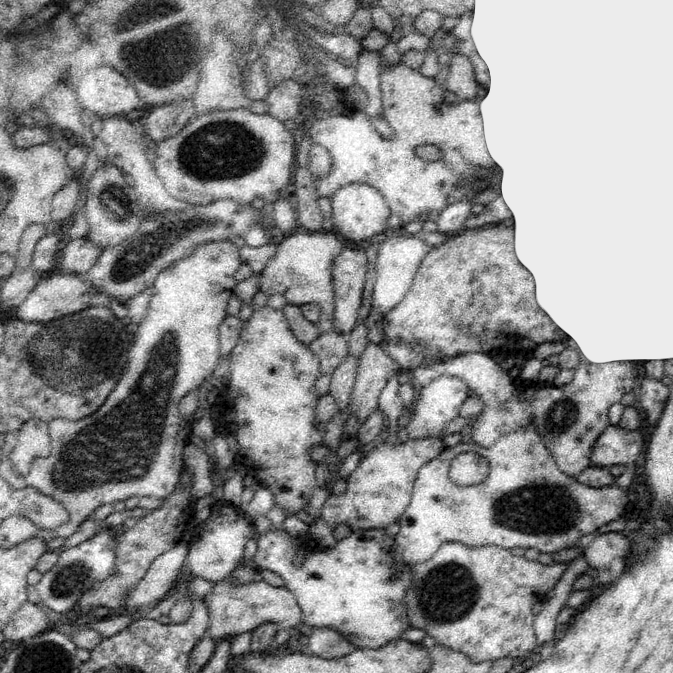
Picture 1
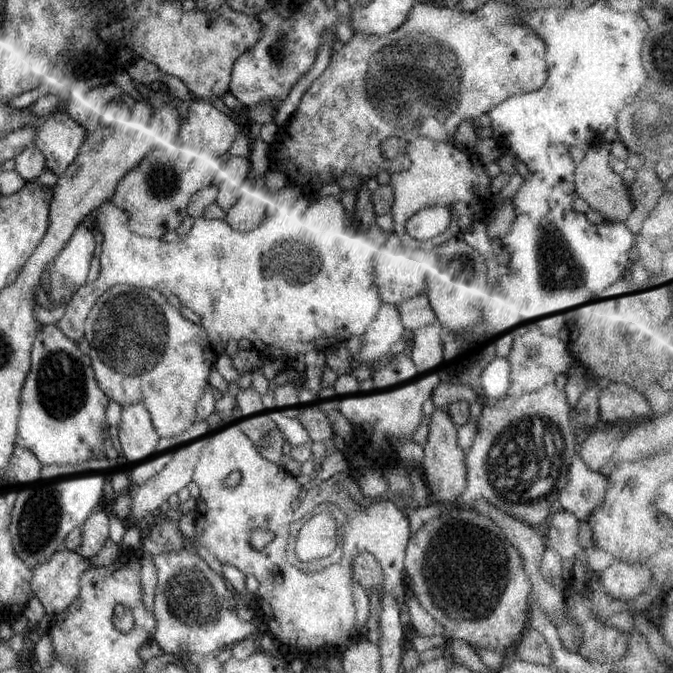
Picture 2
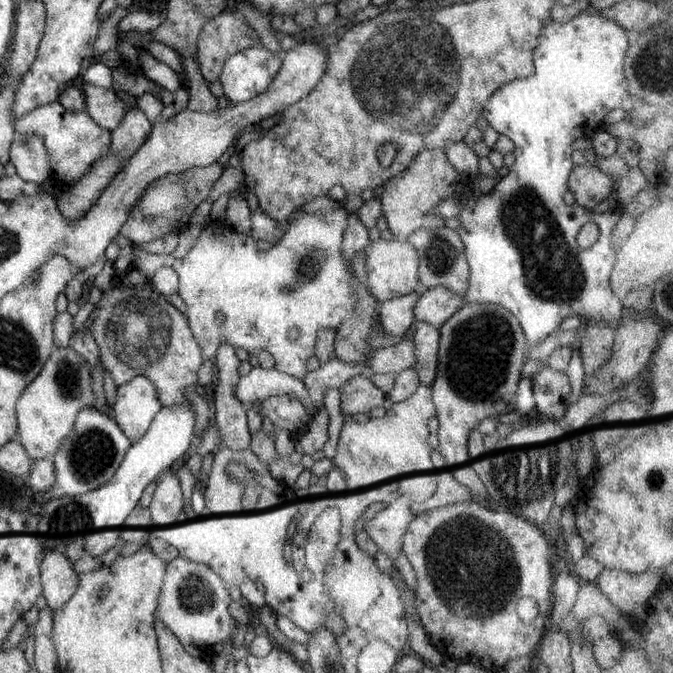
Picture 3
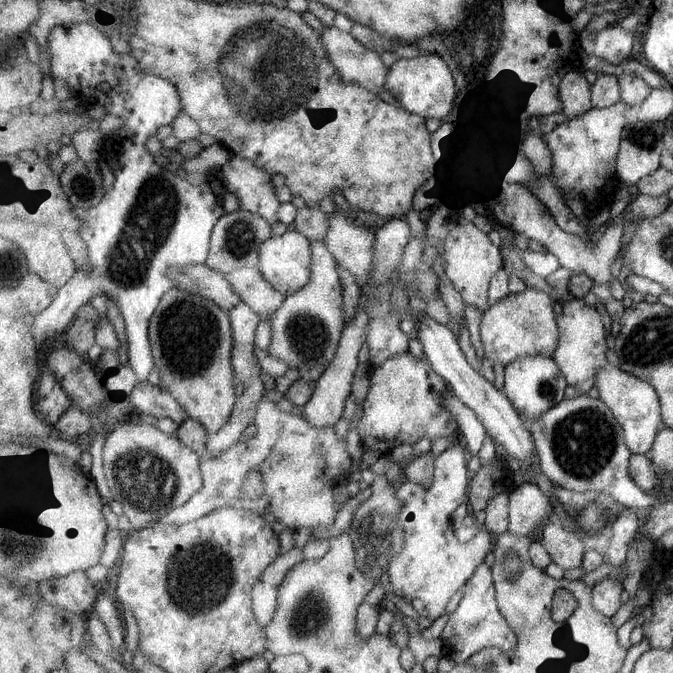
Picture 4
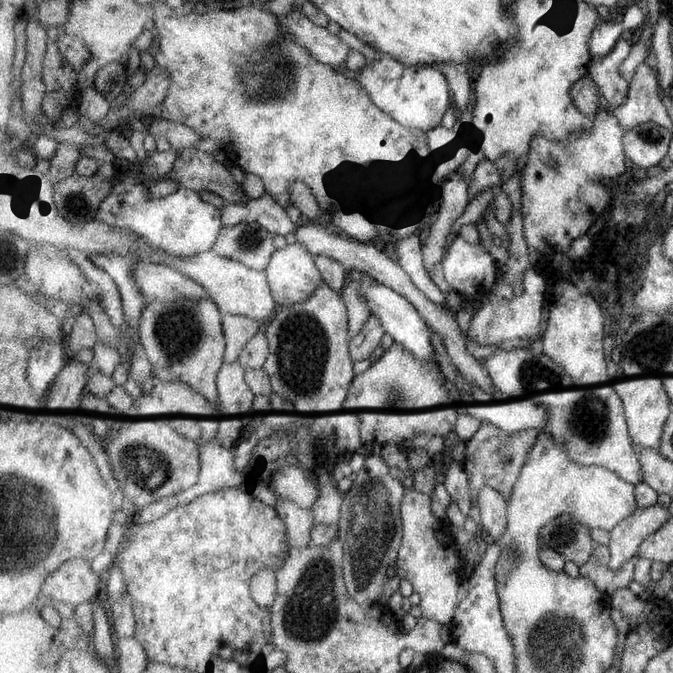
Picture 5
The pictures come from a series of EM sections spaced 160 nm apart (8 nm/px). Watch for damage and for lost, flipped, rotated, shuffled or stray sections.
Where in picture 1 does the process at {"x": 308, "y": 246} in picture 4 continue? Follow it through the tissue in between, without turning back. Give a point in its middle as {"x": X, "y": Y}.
{"x": 359, "y": 215}

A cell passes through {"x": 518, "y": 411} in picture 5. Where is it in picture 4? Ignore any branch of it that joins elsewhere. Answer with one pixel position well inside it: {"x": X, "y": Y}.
{"x": 473, "y": 432}

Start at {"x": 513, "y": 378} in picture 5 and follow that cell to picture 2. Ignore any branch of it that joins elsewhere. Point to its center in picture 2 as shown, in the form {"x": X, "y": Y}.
{"x": 137, "y": 438}

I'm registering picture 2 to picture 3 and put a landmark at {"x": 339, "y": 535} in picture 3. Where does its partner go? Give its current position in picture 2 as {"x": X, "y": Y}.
{"x": 333, "y": 537}

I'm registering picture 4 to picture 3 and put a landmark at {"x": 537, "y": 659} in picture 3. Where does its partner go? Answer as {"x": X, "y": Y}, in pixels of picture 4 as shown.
{"x": 139, "y": 665}

